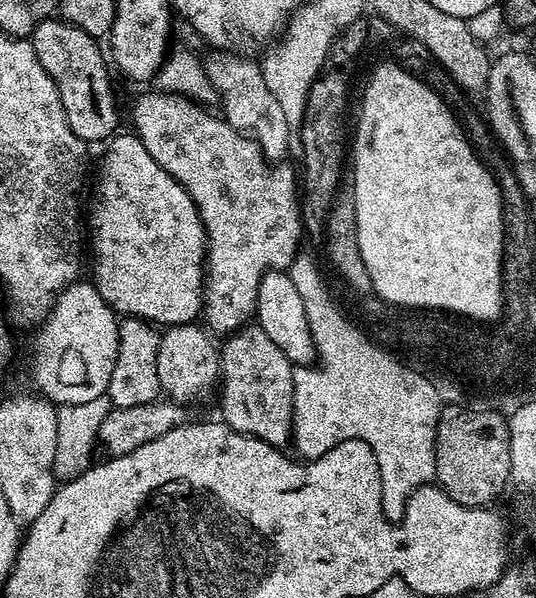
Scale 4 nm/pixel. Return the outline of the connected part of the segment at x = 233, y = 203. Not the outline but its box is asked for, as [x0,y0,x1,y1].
[132,93,303,336]

